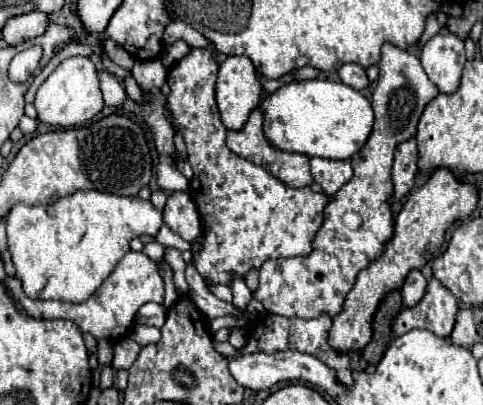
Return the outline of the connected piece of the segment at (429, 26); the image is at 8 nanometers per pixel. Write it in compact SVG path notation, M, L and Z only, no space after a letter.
M436 12L430 14L426 19L426 28L419 39L419 42L425 44L430 38L435 36L440 29L445 25L448 20L448 16L443 12Z

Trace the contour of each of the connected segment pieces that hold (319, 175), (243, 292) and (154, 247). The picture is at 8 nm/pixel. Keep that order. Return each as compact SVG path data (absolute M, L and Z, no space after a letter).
M310 158L310 166L312 166L314 182L318 182L328 196L336 194L352 178L350 160Z
M234 276L234 278L230 280L230 290L232 290L232 296L234 296L232 304L234 304L236 308L244 310L244 308L246 308L246 304L250 302L250 298L252 298L252 292L250 292L250 290L248 290L248 286L244 284L244 280Z
M156 240L146 244L146 248L144 248L144 254L150 256L154 262L162 262L164 260L164 252L166 252L166 248L162 244L158 244Z

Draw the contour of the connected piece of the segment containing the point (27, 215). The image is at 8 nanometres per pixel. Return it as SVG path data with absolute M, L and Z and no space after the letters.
M78 190L46 206L16 204L6 216L8 248L16 266L16 274L22 280L24 292L36 300L66 302L84 302L86 298L90 298L90 294L94 294L94 290L98 290L98 286L110 276L118 260L130 250L130 240L142 234L156 236L162 224L162 210L154 208L150 200L104 194L98 190Z

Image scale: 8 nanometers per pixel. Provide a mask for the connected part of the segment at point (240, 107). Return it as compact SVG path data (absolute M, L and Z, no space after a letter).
M228 56L218 68L216 80L216 102L222 116L222 122L228 130L240 130L248 118L248 114L258 106L264 88L256 76L256 68L248 56Z

